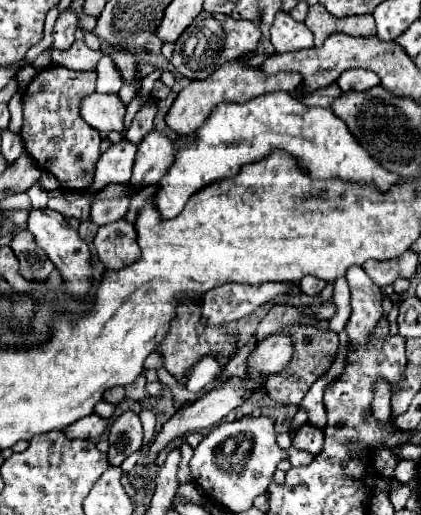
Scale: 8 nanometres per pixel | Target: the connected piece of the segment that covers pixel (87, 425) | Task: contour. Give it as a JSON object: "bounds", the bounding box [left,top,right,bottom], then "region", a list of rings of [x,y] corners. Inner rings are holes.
{"bounds":[63,413,107,441],"region":[[[97,413],[87,415],[87,419],[79,419],[79,423],[73,423],[71,427],[65,427],[63,433],[71,435],[71,439],[91,439],[97,441],[99,435],[103,435],[107,429],[107,419],[99,417]]]}

